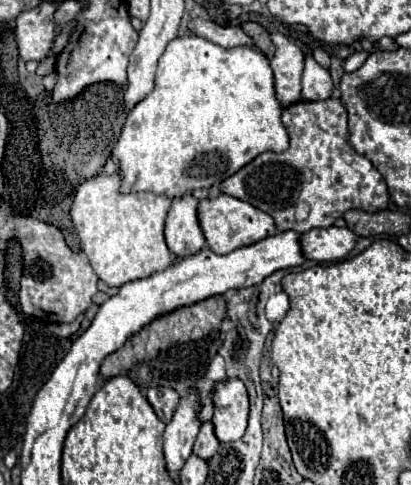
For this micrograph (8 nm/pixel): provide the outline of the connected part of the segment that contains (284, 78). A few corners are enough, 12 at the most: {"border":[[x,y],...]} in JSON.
{"border":[[271,34],[275,94],[287,108],[299,102],[303,52]]}

